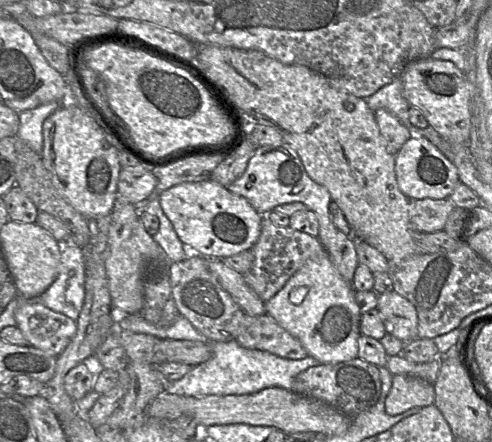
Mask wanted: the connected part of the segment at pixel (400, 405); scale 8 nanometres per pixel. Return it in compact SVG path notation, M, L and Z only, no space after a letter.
M396 374L392 376L392 386L385 401L385 411L394 416L413 407L434 404L434 385L417 377Z

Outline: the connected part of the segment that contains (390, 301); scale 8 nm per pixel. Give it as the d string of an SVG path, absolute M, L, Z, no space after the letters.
M394 290L379 294L377 309L386 333L404 343L417 338L418 317L415 307Z

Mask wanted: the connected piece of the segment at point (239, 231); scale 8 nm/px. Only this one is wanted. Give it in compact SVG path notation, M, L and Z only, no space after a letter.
M211 179L175 185L159 196L161 208L183 244L206 258L223 259L250 250L261 232L263 216L249 202Z

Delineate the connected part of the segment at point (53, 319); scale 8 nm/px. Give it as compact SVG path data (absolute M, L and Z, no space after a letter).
M21 298L15 320L32 346L56 357L65 351L77 332L76 321L27 298Z

